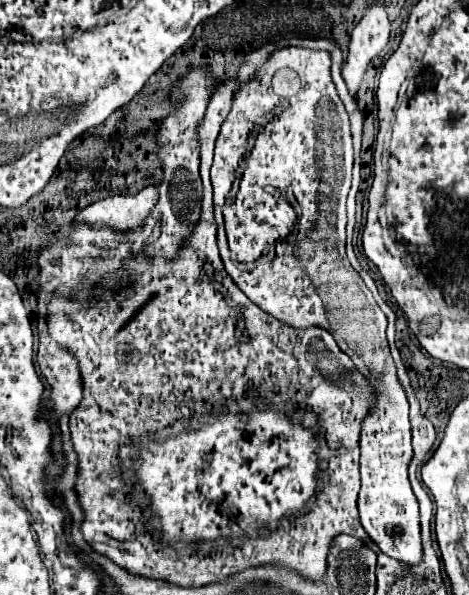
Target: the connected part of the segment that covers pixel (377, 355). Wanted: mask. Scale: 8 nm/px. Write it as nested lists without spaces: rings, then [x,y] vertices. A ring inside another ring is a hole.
[[[301,47],[277,49],[265,61],[257,77],[251,83],[243,85],[237,97],[234,97],[233,109],[221,127],[210,169],[215,207],[214,217],[218,226],[217,243],[225,270],[231,275],[231,279],[243,289],[243,293],[251,297],[251,301],[255,301],[257,307],[261,307],[263,311],[267,311],[269,315],[273,315],[285,325],[321,327],[329,331],[335,337],[341,351],[345,351],[353,359],[355,367],[363,373],[363,377],[375,389],[377,403],[371,415],[363,421],[363,431],[360,433],[359,440],[361,477],[361,489],[357,501],[359,518],[364,530],[369,533],[369,537],[379,545],[379,549],[385,555],[395,557],[407,565],[415,565],[421,561],[421,531],[419,531],[419,505],[417,505],[417,499],[411,491],[409,477],[407,477],[407,465],[413,457],[409,403],[407,403],[403,387],[397,381],[395,365],[389,353],[389,345],[385,337],[387,317],[379,309],[371,291],[367,289],[359,273],[351,267],[346,256],[346,201],[349,187],[351,187],[353,145],[351,145],[351,131],[349,131],[349,115],[335,91],[329,67],[331,67],[331,57],[327,51],[313,51],[313,49],[301,49]],[[285,79],[295,79],[295,99],[283,99],[283,95],[275,91],[275,83],[279,87],[279,83],[285,83]],[[257,125],[265,127],[261,129],[261,133],[254,133],[255,139],[258,134],[259,137],[247,159],[247,169],[245,169],[247,179],[255,179],[255,183],[263,183],[263,187],[265,183],[271,183],[271,187],[291,189],[295,199],[299,199],[301,215],[296,240],[293,243],[287,243],[287,251],[283,251],[283,255],[275,255],[275,259],[255,259],[253,263],[253,257],[251,259],[239,259],[239,257],[231,259],[223,219],[235,219],[235,206],[227,196],[235,181],[235,171],[245,157],[247,139]]]

